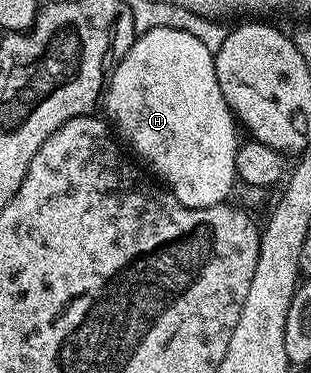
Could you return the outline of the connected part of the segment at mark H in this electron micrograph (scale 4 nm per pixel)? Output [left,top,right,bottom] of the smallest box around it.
[103,28,239,208]

